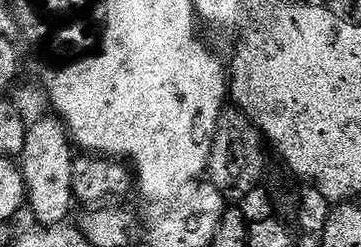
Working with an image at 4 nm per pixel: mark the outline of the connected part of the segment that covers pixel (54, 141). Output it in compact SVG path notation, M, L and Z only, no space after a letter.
M46 115L30 125L25 132L25 143L18 156L18 164L25 181L27 208L32 211L35 222L59 226L69 218L70 207L74 205L71 191L74 153L71 140L61 120L52 115Z

